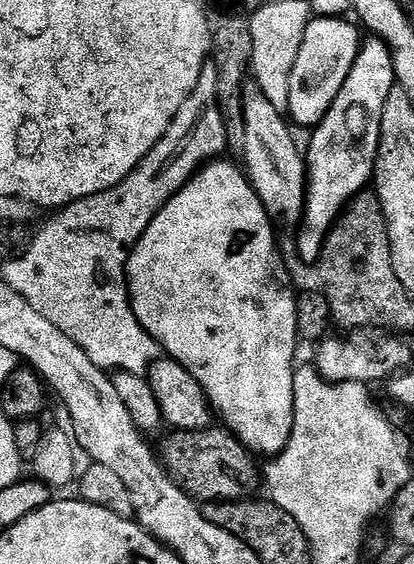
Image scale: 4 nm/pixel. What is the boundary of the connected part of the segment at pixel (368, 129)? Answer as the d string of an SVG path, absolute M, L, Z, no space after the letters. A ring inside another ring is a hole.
M370 36L362 44L359 55L351 67L351 75L347 75L347 83L343 83L343 91L331 103L327 115L321 124L312 130L313 138L307 145L307 188L305 191L305 214L296 230L297 253L305 261L320 262L321 252L325 246L325 238L333 229L342 209L353 200L357 194L372 182L377 152L381 142L381 124L383 123L383 103L387 103L387 95L391 95L393 86L397 84L395 67L391 63L391 51L379 38Z

